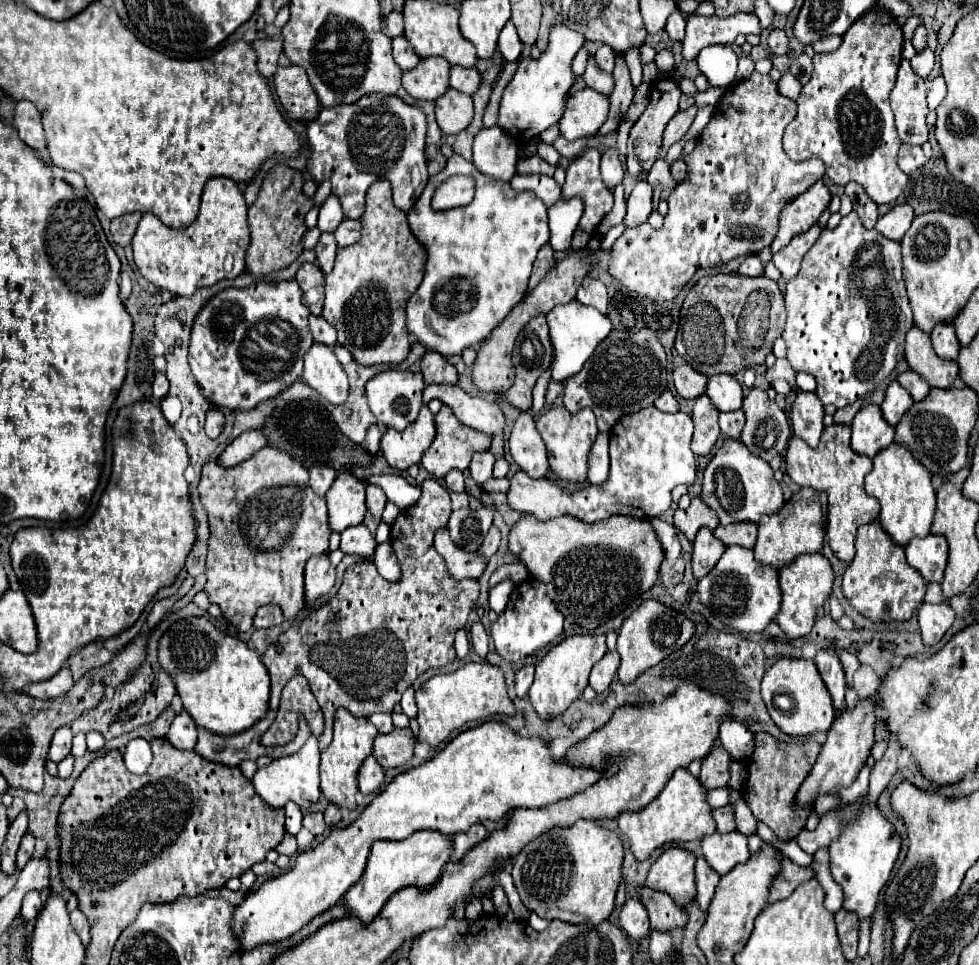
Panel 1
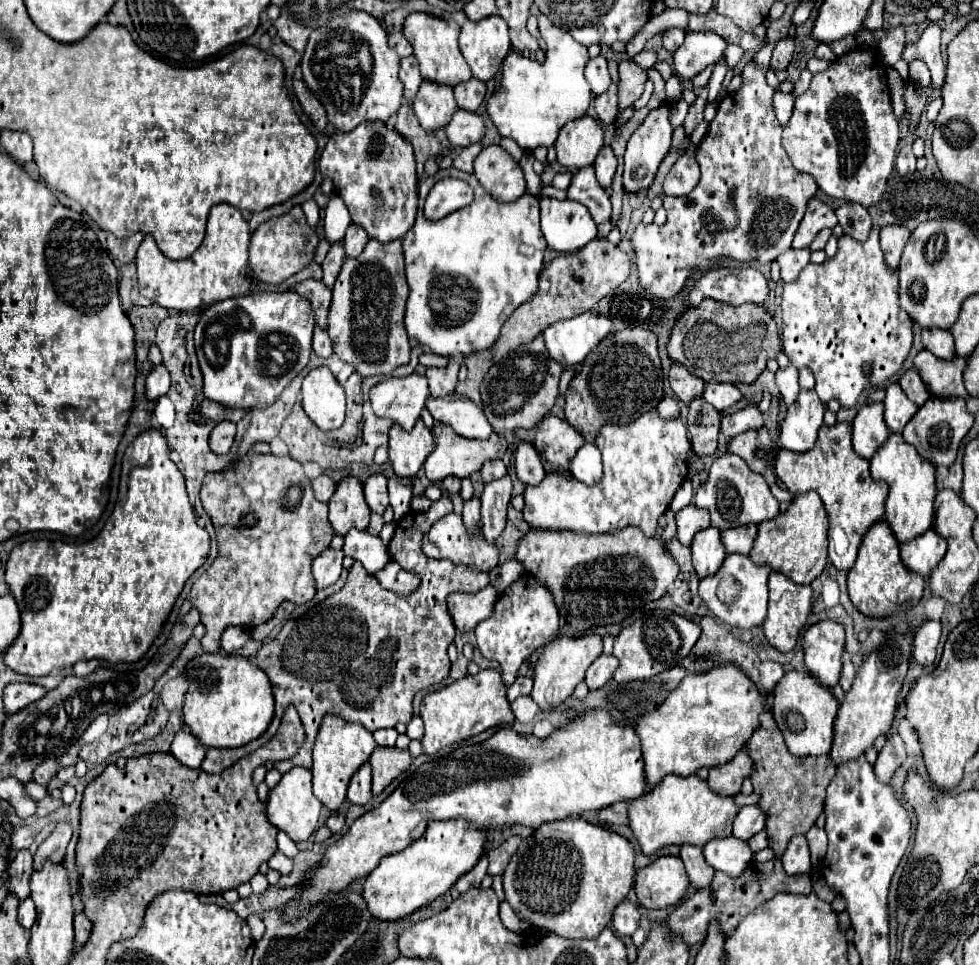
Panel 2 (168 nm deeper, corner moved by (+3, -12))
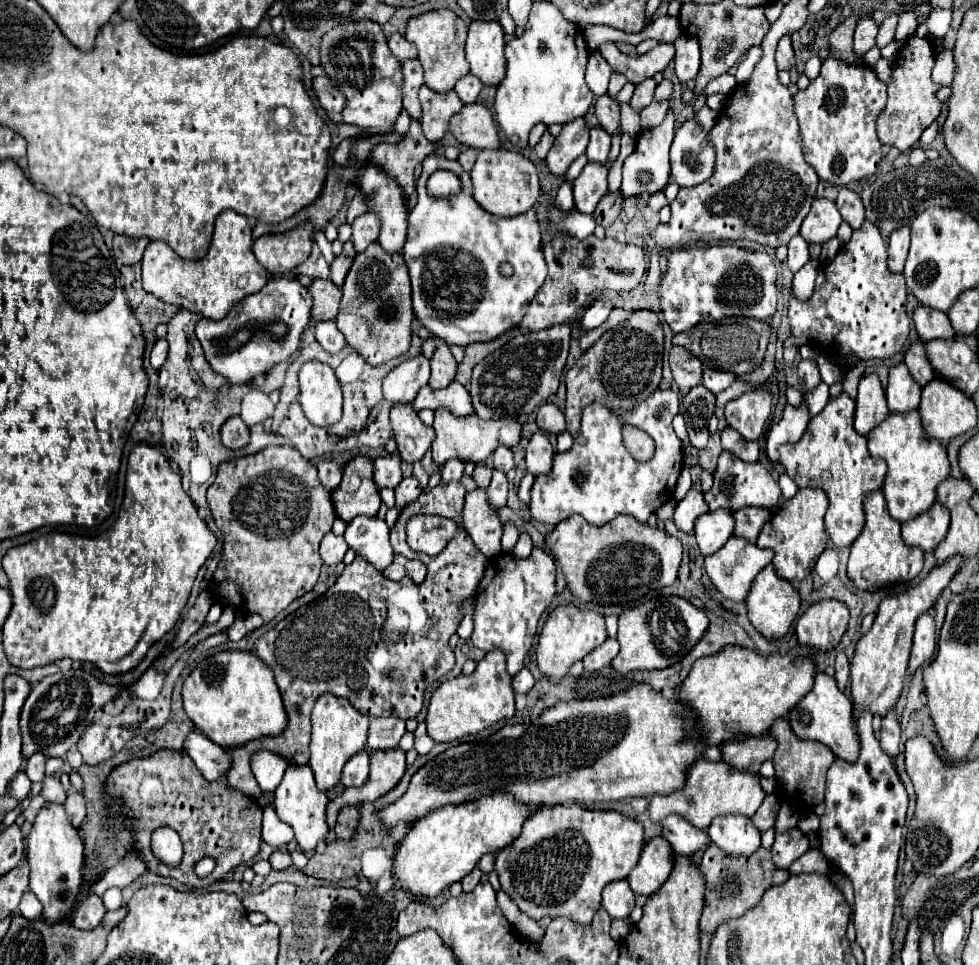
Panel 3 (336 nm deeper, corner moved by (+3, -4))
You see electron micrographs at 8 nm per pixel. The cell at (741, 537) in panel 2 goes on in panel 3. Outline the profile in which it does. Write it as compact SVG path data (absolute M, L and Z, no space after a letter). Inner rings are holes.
M739 509L737 513L733 513L735 519L735 535L755 543L763 523L769 519L769 511L767 509Z

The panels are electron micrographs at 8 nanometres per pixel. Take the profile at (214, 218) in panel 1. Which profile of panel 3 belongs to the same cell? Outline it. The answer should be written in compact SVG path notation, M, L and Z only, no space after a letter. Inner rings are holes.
M225 209L215 219L215 231L207 255L199 261L181 259L167 243L151 241L145 247L143 267L143 289L165 303L179 305L193 313L203 313L209 319L223 319L227 311L245 295L259 291L267 281L269 273L251 251L251 225L245 215Z

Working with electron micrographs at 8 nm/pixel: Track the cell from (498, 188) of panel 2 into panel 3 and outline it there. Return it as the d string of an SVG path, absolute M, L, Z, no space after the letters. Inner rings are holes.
M503 147L501 149L483 149L477 155L471 177L473 177L473 195L477 203L495 215L513 217L517 213L529 211L537 203L537 195L539 195L537 169L521 153L515 153Z

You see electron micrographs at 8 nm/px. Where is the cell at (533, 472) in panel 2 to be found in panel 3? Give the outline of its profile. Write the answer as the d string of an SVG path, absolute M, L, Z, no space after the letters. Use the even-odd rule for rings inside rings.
M535 433L529 439L527 451L525 451L525 463L527 463L527 473L531 475L541 475L551 471L551 461L553 461L553 447L547 439L545 433Z

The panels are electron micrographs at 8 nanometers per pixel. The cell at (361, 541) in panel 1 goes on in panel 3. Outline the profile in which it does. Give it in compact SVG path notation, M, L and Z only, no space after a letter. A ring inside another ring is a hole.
M355 517L345 531L347 545L367 559L375 569L383 571L393 561L393 549L389 545L389 527L377 517Z

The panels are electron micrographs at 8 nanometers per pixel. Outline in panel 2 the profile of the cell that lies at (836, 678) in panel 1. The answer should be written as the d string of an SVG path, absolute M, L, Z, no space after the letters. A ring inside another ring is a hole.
M817 621L803 635L805 665L827 687L833 687L839 681L843 647L845 629L837 621Z

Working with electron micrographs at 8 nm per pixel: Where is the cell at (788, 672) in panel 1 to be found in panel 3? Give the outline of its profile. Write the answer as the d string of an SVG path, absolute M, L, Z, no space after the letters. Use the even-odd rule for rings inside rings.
M815 673L813 689L789 711L789 725L797 737L805 737L807 741L821 741L845 761L853 761L859 753L851 699L839 691L835 679L825 673Z

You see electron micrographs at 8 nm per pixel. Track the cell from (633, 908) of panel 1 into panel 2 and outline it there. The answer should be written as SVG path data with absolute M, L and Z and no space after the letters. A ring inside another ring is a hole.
M629 899L621 901L613 909L611 923L613 923L613 927L619 935L633 935L635 929L639 927L639 909L637 909L637 905L633 905Z

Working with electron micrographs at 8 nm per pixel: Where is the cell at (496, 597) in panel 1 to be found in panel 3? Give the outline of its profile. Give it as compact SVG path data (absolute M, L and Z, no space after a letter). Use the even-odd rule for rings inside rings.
M523 533L523 535L519 537L519 541L517 541L517 545L511 549L511 553L513 553L513 555L517 555L517 557L529 557L531 549L533 549L533 543L531 543L529 535L525 535L525 533Z

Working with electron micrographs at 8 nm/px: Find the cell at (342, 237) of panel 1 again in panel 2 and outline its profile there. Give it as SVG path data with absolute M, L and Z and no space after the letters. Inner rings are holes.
M351 223L349 229L347 229L347 235L345 235L345 241L343 241L343 243L345 243L345 253L347 253L347 257L359 257L361 251L365 249L367 241L369 241L367 231L365 231L361 225Z

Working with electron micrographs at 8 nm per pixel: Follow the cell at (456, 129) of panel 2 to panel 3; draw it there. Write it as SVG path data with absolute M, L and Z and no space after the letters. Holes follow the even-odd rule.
M481 103L463 105L463 109L451 117L449 131L463 145L475 149L499 149L501 141L493 115Z

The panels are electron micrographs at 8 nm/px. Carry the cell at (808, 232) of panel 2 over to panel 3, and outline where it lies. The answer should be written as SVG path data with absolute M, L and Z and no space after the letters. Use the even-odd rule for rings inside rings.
M815 199L811 203L811 211L801 225L801 237L807 243L825 243L837 233L841 221L843 219L835 207L835 201Z

